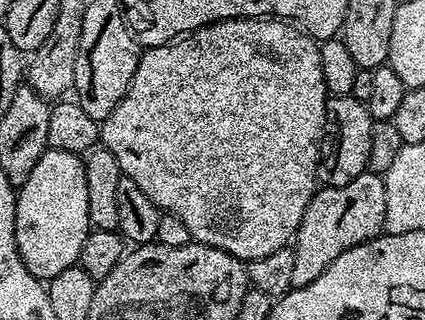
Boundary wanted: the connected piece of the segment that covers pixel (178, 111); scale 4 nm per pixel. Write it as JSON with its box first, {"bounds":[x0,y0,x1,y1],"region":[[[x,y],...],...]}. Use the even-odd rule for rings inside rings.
{"bounds":[100,16,329,264],"region":[[[271,16],[262,18],[223,18],[220,22],[211,22],[208,26],[200,26],[197,30],[189,30],[187,34],[182,34],[179,38],[173,38],[163,42],[161,46],[149,46],[141,53],[140,63],[130,80],[128,91],[124,94],[124,98],[113,108],[110,116],[103,119],[100,128],[100,142],[102,143],[103,149],[109,150],[114,156],[114,160],[118,160],[118,168],[123,177],[134,180],[134,184],[138,184],[138,188],[142,188],[142,192],[146,192],[146,196],[150,196],[150,200],[160,211],[170,216],[178,216],[178,220],[182,220],[182,224],[186,224],[186,228],[190,231],[193,242],[201,242],[207,246],[218,248],[222,252],[226,252],[230,256],[234,256],[240,259],[241,262],[247,264],[258,260],[262,256],[270,256],[270,252],[278,252],[279,250],[285,249],[296,237],[296,230],[302,224],[302,216],[310,204],[312,195],[318,189],[318,179],[316,176],[318,159],[316,157],[320,154],[320,133],[323,132],[324,126],[326,130],[329,97],[326,84],[322,80],[322,56],[320,55],[320,47],[317,39],[313,38],[311,34],[301,30],[299,26],[287,20],[281,20]]]}

